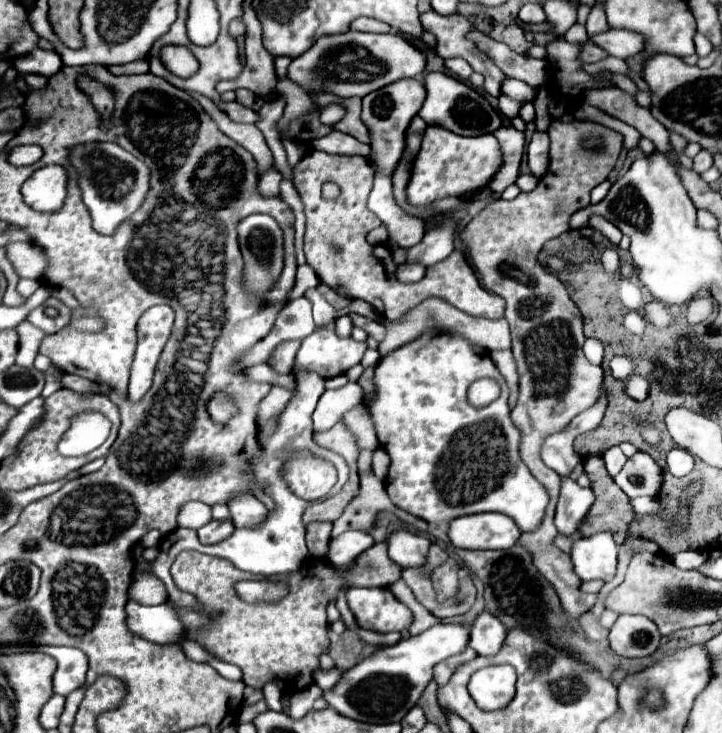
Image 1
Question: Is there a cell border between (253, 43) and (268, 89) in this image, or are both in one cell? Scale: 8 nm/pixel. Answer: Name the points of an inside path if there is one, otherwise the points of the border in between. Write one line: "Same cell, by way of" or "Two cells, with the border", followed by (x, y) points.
Same cell, by way of (257, 63)

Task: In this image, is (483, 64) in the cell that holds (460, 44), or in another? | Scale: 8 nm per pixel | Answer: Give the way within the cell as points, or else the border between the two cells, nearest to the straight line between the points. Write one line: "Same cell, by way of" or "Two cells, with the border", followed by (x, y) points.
Same cell, by way of (470, 56)

